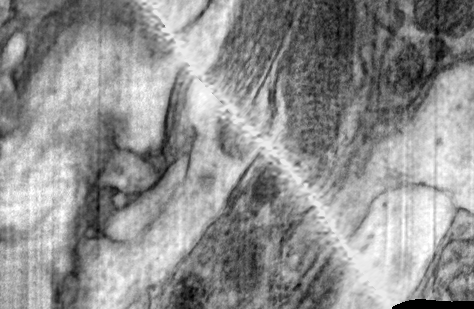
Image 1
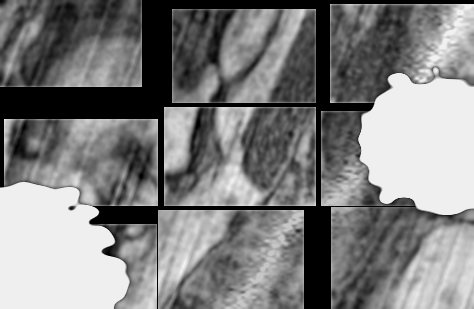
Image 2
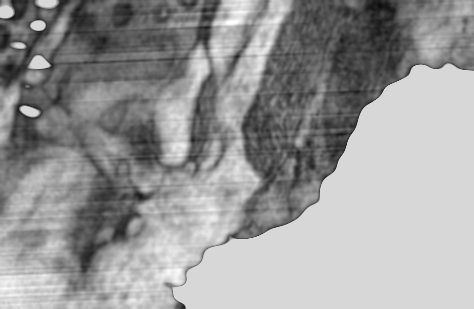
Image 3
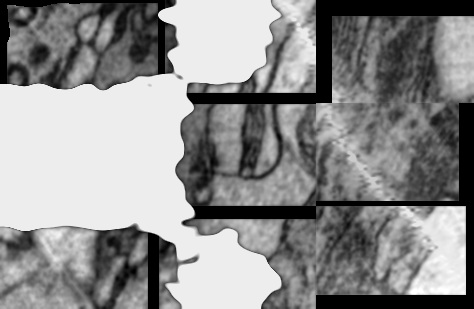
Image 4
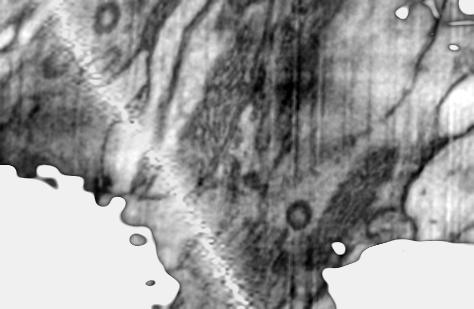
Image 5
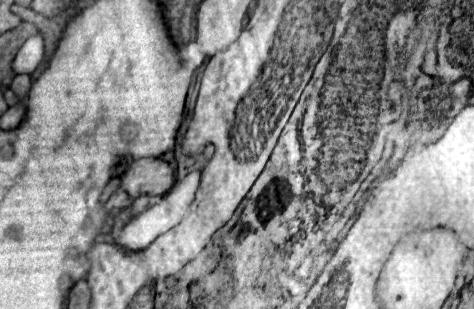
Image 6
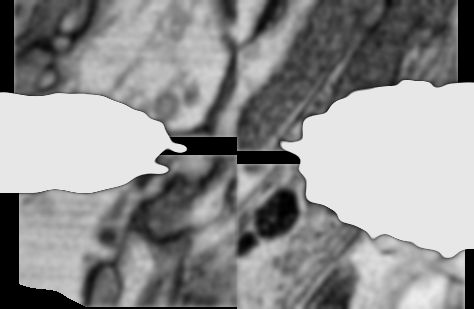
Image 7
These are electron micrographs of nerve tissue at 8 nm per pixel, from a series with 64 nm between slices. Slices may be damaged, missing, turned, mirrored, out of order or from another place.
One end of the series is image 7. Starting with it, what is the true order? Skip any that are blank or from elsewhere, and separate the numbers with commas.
7, 6, 1, 2, 3, 4, 5

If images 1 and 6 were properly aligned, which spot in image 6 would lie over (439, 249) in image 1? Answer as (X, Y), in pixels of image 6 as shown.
(458, 289)

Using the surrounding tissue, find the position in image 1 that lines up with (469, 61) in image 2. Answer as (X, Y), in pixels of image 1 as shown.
(406, 22)

